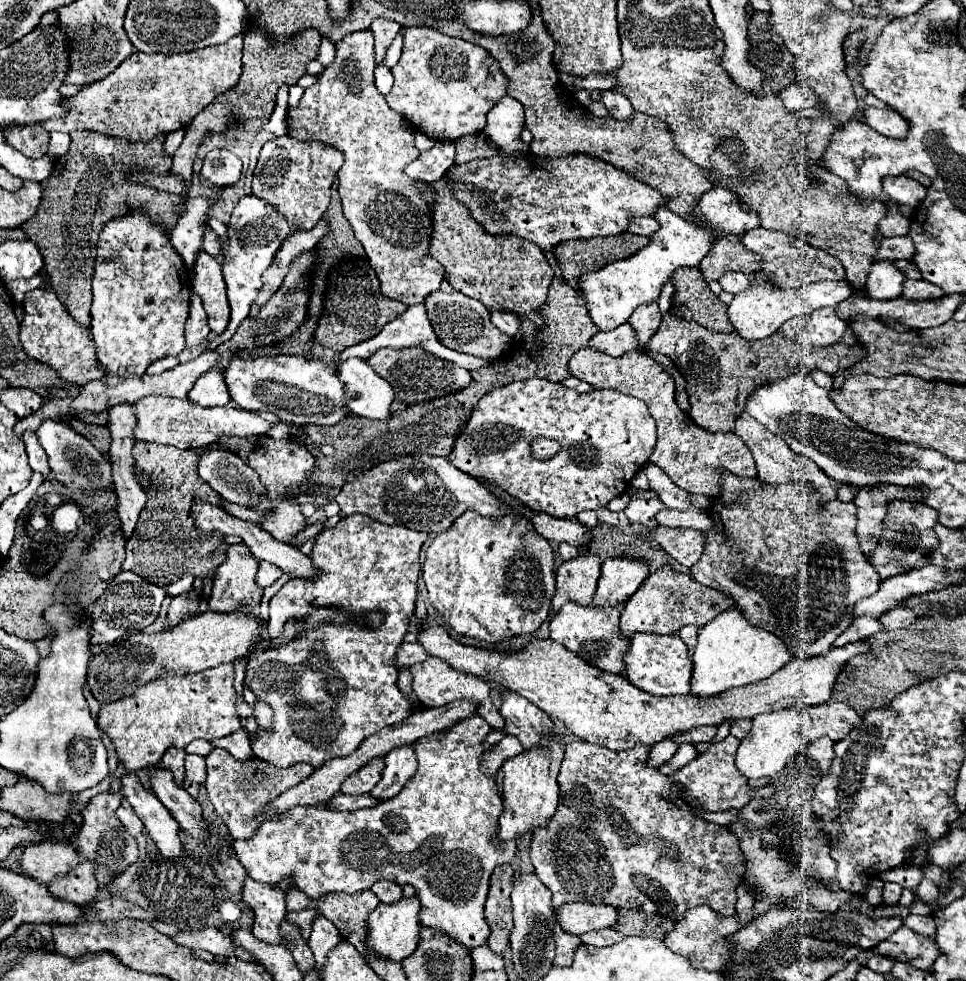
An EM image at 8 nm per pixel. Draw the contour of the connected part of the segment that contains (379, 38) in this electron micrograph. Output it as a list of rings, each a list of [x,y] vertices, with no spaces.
[[[378,19],[370,25],[370,31],[374,33],[374,41],[376,41],[376,65],[382,65],[386,51],[400,29],[402,27],[396,21],[388,21],[388,19]]]

